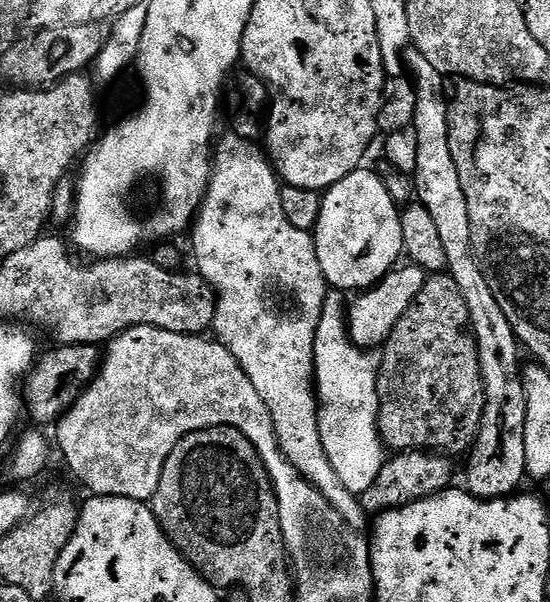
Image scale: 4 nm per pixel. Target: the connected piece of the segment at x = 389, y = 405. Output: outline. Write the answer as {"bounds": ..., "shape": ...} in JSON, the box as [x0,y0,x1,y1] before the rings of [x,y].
{"bounds":[377,276,485,455],"shape":[[[426,276],[423,291],[415,295],[411,307],[407,307],[399,323],[395,323],[389,340],[383,346],[383,352],[377,366],[377,430],[381,432],[382,442],[393,451],[444,451],[449,455],[468,454],[477,439],[477,433],[481,430],[485,410],[485,384],[481,382],[477,340],[473,338],[473,330],[469,324],[467,303],[453,277]]]}

